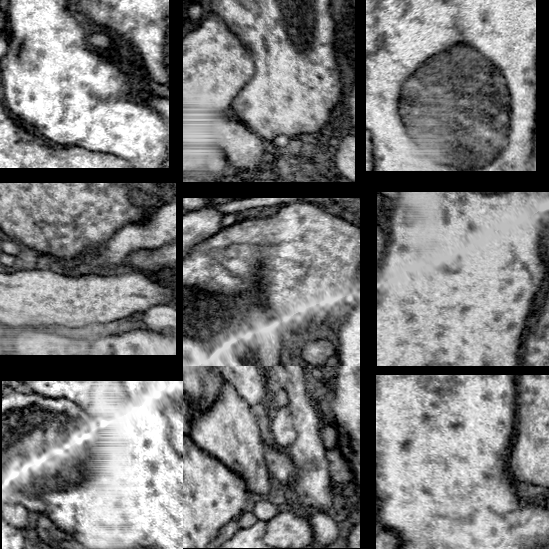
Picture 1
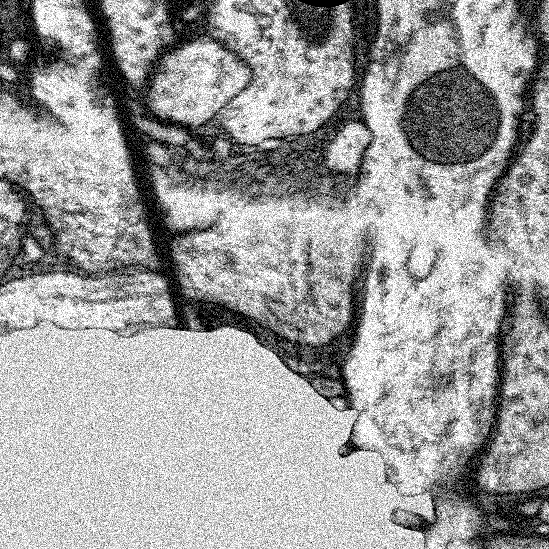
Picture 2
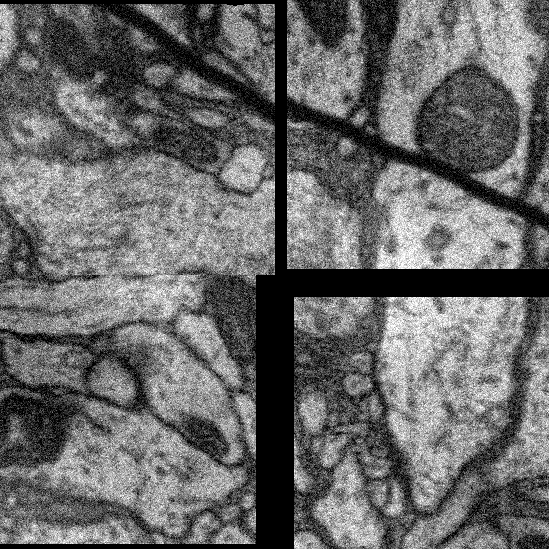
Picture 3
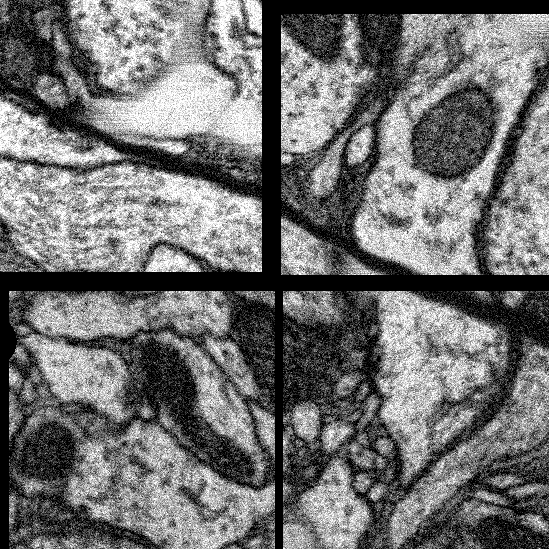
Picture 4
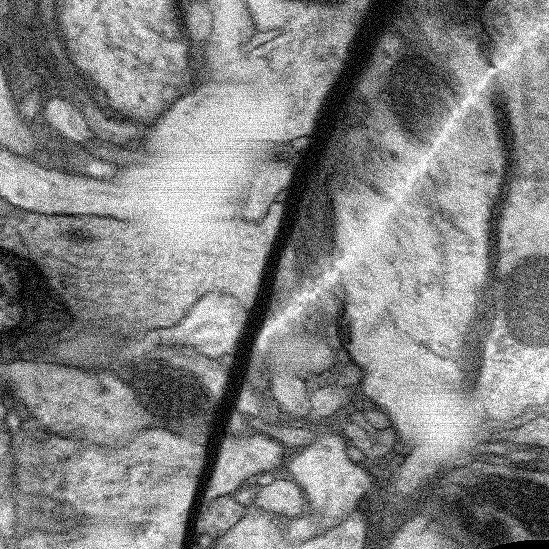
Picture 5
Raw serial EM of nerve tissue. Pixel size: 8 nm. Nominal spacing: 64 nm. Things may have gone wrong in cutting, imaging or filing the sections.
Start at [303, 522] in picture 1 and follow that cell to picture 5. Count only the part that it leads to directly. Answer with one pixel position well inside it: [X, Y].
[282, 498]

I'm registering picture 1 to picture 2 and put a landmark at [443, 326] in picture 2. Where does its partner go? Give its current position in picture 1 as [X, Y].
[462, 315]

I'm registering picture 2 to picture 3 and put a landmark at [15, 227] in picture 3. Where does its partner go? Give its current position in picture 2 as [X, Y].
[35, 202]

